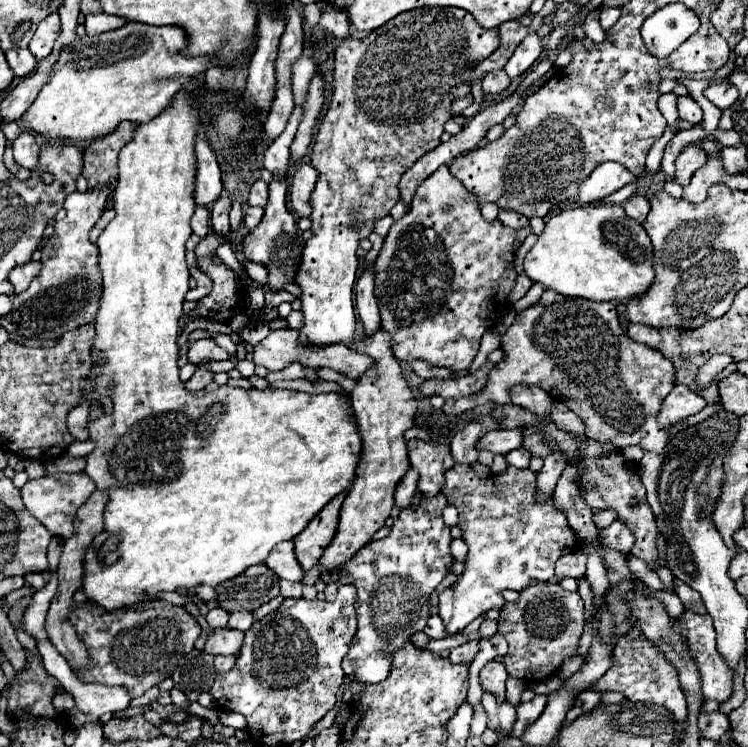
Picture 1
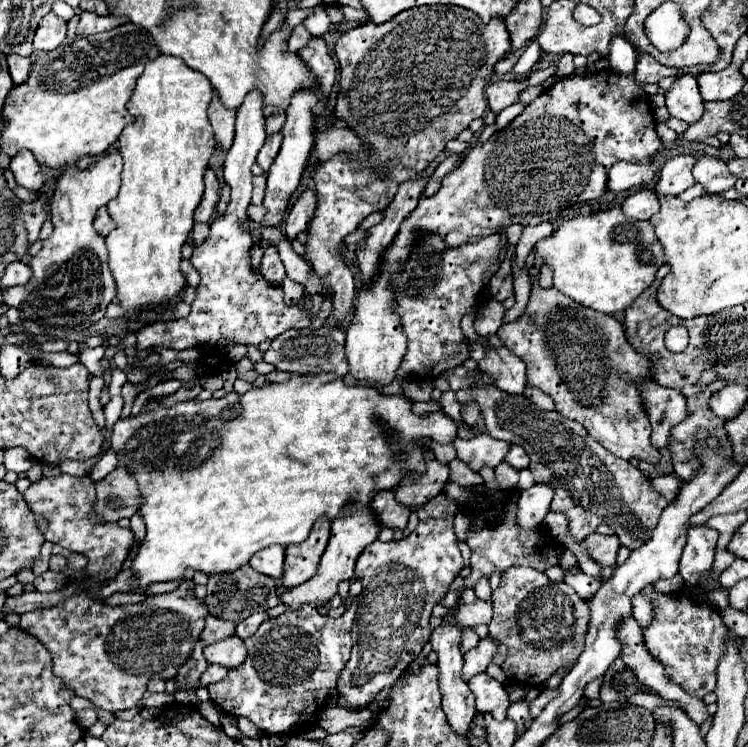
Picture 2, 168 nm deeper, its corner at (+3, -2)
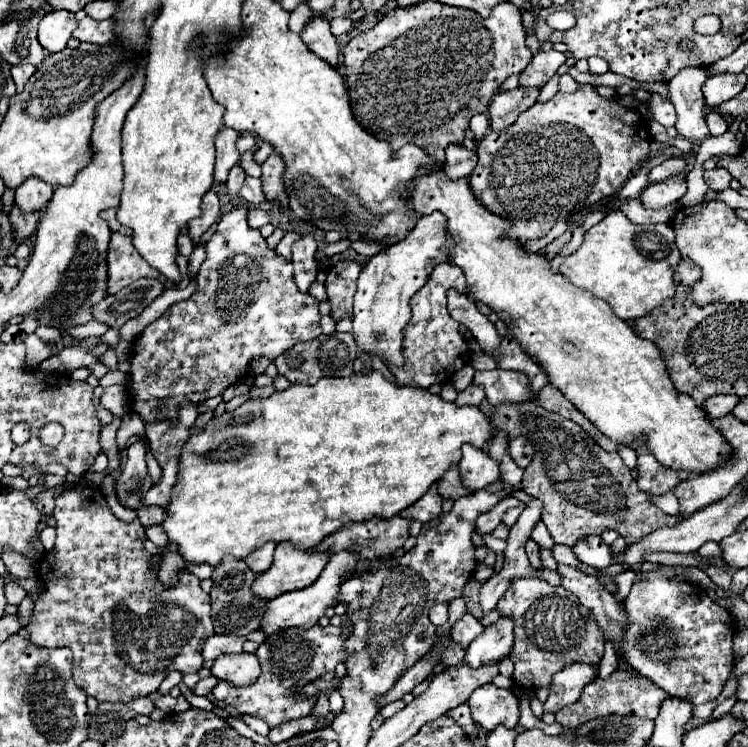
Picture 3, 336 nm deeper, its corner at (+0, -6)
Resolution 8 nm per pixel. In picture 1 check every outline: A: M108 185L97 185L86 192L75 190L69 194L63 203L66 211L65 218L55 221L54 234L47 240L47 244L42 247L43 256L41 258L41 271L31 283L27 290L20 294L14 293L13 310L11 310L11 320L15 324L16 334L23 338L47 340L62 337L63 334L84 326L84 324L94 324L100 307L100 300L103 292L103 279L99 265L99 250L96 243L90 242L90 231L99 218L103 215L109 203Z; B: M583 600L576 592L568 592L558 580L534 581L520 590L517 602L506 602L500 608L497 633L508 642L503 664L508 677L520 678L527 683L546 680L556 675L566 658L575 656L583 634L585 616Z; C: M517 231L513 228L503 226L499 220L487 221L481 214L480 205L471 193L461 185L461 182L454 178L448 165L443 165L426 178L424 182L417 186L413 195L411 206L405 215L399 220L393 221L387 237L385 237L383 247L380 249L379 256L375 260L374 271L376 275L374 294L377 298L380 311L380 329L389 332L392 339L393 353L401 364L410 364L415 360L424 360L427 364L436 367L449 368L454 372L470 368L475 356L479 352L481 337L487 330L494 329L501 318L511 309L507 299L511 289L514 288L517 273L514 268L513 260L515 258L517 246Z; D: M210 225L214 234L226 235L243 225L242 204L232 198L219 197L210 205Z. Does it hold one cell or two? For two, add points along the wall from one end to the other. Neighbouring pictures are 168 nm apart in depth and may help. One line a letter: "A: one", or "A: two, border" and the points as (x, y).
A: one
B: one
C: one
D: two, border (234, 200), (229, 211), (231, 231)

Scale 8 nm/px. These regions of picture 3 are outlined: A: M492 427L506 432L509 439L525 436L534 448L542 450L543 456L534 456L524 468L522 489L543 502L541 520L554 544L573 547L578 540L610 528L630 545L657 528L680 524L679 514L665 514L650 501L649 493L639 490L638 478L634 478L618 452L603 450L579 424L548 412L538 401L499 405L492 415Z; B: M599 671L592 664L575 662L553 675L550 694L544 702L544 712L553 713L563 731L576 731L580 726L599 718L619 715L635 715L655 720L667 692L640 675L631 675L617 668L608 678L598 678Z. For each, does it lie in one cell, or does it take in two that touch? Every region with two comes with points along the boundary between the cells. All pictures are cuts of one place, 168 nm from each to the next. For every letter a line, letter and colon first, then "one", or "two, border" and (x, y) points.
A: one
B: two, border (597, 676), (582, 690), (575, 701), (561, 707), (553, 714)

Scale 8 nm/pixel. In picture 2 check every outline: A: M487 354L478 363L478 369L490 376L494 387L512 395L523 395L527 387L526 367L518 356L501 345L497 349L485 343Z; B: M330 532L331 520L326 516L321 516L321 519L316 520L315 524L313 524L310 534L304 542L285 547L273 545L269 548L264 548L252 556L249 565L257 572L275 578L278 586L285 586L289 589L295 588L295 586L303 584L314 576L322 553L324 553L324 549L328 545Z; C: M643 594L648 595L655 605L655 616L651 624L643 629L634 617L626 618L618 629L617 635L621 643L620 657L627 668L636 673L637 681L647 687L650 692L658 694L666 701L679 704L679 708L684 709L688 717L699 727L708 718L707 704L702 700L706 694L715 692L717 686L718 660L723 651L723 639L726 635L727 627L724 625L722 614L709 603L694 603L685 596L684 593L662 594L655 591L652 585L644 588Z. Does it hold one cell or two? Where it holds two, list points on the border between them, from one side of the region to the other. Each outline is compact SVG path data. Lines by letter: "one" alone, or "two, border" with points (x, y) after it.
A: one
B: two, border (285, 547), (283, 571), (278, 581)
C: two, border (643, 629), (645, 647), (664, 666), (664, 672), (689, 694), (701, 699)

